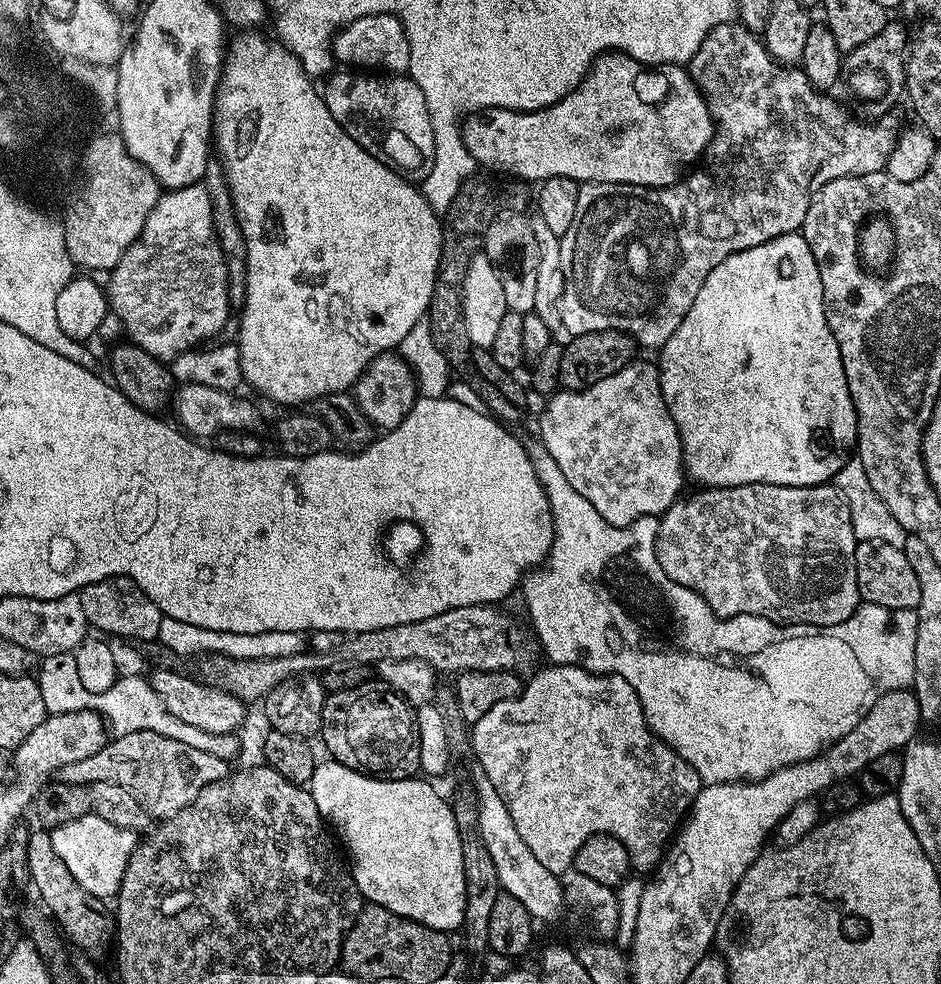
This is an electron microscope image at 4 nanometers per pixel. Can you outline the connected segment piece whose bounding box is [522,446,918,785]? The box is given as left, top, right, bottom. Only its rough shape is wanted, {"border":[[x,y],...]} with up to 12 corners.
{"border":[[531,449],[552,664],[626,678],[705,785],[820,755],[916,679],[911,608],[718,617]]}

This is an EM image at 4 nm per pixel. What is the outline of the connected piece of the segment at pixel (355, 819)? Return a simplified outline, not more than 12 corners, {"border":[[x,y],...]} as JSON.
{"border":[[328,758],[314,806],[369,905],[464,923],[464,840],[424,778]]}

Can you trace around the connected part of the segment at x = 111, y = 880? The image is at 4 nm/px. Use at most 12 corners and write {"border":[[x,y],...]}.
{"border":[[91,814],[51,829],[84,892],[115,897],[135,831]]}

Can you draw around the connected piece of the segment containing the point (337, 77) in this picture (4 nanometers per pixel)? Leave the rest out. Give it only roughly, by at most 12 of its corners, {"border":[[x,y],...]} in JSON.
{"border":[[333,71],[334,122],[378,162],[423,182],[434,130],[404,74]]}

